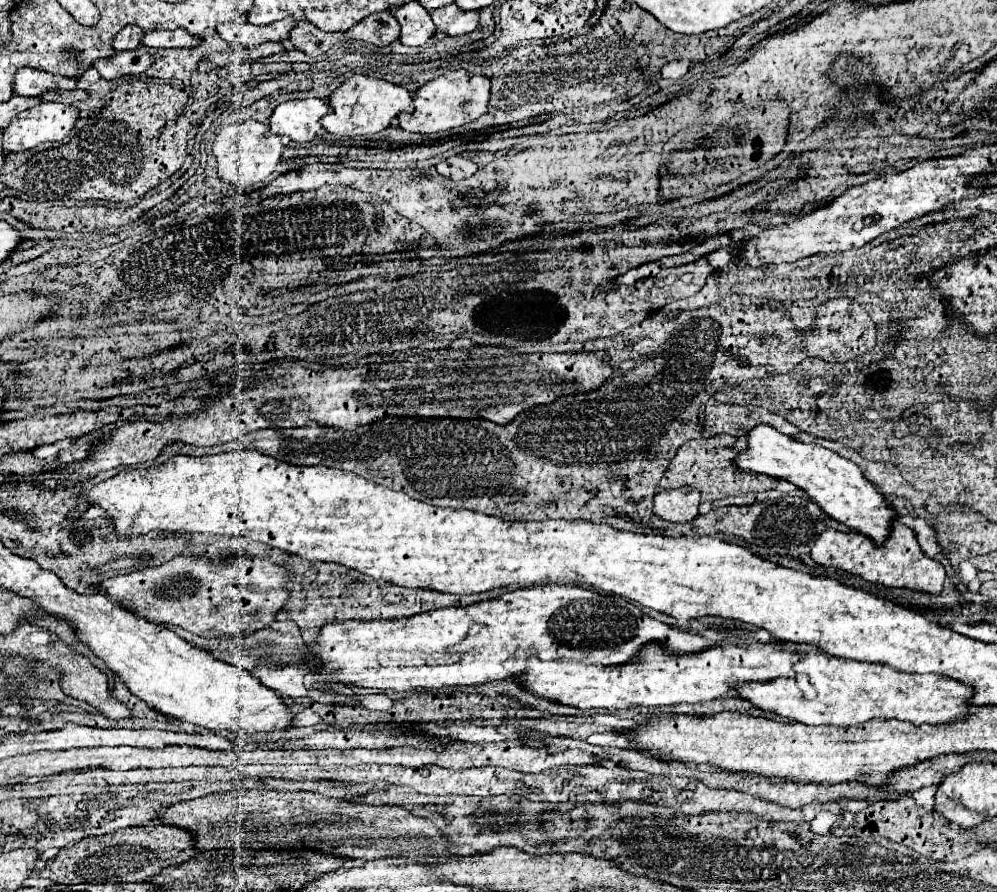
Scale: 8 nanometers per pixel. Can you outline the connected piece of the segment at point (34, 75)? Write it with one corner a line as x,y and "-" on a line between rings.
24,68
16,72
12,90
14,94
28,96
28,98
40,98
48,90
74,90
76,82
74,78
64,78
56,74
48,74
36,68

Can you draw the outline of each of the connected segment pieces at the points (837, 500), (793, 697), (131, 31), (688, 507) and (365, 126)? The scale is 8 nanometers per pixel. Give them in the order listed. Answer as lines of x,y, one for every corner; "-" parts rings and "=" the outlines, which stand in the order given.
760,424
754,430
748,432
748,450
738,452
736,464
740,470
756,472
756,474
766,474
770,478
780,478
796,484
798,488
806,490
808,496
836,522
848,526
850,530
868,536
872,542
882,544
888,540
892,532
892,522
896,510
888,504
886,496
878,490
876,484
864,478
862,470
846,460
840,458
836,452
826,450
818,444
804,444
800,440
794,440
790,436
780,434
772,426
=
822,652
800,654
794,672
794,678
746,682
736,692
760,710
768,710
802,724
854,726
872,718
896,718
912,724
942,724
954,720
958,714
976,710
976,706
966,702
972,688
936,674
908,674
894,670
892,666
852,662
=
124,26
124,28
116,34
112,46
114,46
116,52
134,50
134,48
140,46
142,38
144,38
144,30
142,30
142,28
138,28
138,26
=
678,488
662,490
654,496
652,512
668,522
690,522
698,516
700,492
696,488
=
352,76
348,78
332,96
330,96
332,112
322,118
322,126
338,136
364,136
364,134
376,134
390,126
390,122
400,112
412,112
412,96
406,88
390,84
386,80
368,78
368,76

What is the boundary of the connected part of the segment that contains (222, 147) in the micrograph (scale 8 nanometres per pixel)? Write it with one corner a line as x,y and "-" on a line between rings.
246,120
222,128
212,144
212,152
218,164
218,176
224,182
238,184
238,186
252,186
264,182
270,174
274,174
274,168
282,158
282,150
284,146
280,142
280,136
272,136
268,126
256,120

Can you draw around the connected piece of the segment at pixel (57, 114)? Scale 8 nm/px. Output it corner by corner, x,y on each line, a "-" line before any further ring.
40,102
20,112
4,130
6,152
24,152
44,142
62,142
76,124
78,110
60,102

